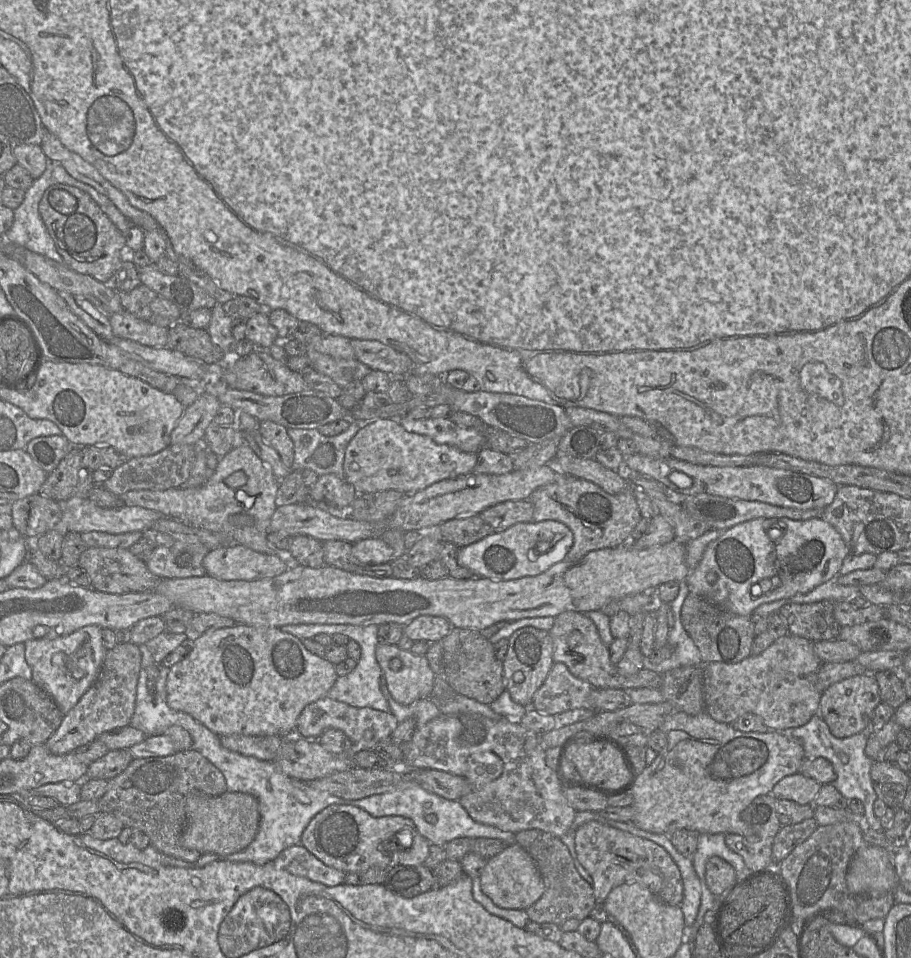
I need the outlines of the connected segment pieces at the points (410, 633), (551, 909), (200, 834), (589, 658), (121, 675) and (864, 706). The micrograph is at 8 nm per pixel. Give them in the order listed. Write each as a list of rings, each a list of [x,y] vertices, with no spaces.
[[[422,615],[403,627],[404,635],[413,641],[433,643],[441,641],[452,629],[451,623],[444,617]]]
[[[523,830],[515,834],[516,843],[535,861],[544,882],[542,896],[525,911],[529,920],[537,923],[553,923],[560,926],[568,919],[579,921],[589,917],[596,900],[592,885],[581,877],[567,846],[560,838],[542,830]]]
[[[229,791],[215,797],[190,794],[186,799],[186,815],[187,823],[180,845],[201,854],[216,854],[221,858],[244,850],[256,837],[261,820],[259,803],[254,796]]]
[[[566,611],[555,617],[554,625],[549,631],[553,641],[554,663],[565,664],[577,678],[589,682],[598,689],[660,689],[662,676],[659,673],[642,669],[632,676],[620,675],[617,666],[611,662],[609,647],[601,640],[595,623],[585,613]]]
[[[116,644],[107,650],[95,682],[64,715],[59,728],[44,743],[48,751],[55,755],[68,754],[94,741],[102,733],[129,725],[136,706],[140,669],[141,653],[135,644]]]
[[[864,673],[829,686],[820,697],[818,714],[834,737],[846,738],[871,728],[874,710],[880,702],[879,686],[874,674]]]

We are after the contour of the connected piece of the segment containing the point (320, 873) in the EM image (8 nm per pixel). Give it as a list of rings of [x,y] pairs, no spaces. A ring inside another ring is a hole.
[[[301,843],[283,850],[274,860],[276,867],[287,872],[321,883],[328,887],[344,883],[345,872],[327,866]]]

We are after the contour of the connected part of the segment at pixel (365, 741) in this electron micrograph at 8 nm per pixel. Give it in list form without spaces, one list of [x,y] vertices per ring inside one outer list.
[[[326,696],[303,709],[297,720],[296,735],[317,740],[327,729],[341,730],[350,739],[356,752],[359,752],[361,750],[373,750],[378,742],[391,737],[397,725],[398,721],[391,712],[383,712],[368,707],[353,707]]]

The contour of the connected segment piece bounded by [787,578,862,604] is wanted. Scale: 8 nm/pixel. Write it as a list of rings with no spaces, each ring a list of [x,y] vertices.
[[[834,578],[822,583],[807,593],[797,594],[787,599],[790,603],[798,604],[815,603],[823,600],[829,600],[836,603],[850,602],[851,599],[861,595],[859,587],[839,584],[837,579]]]

